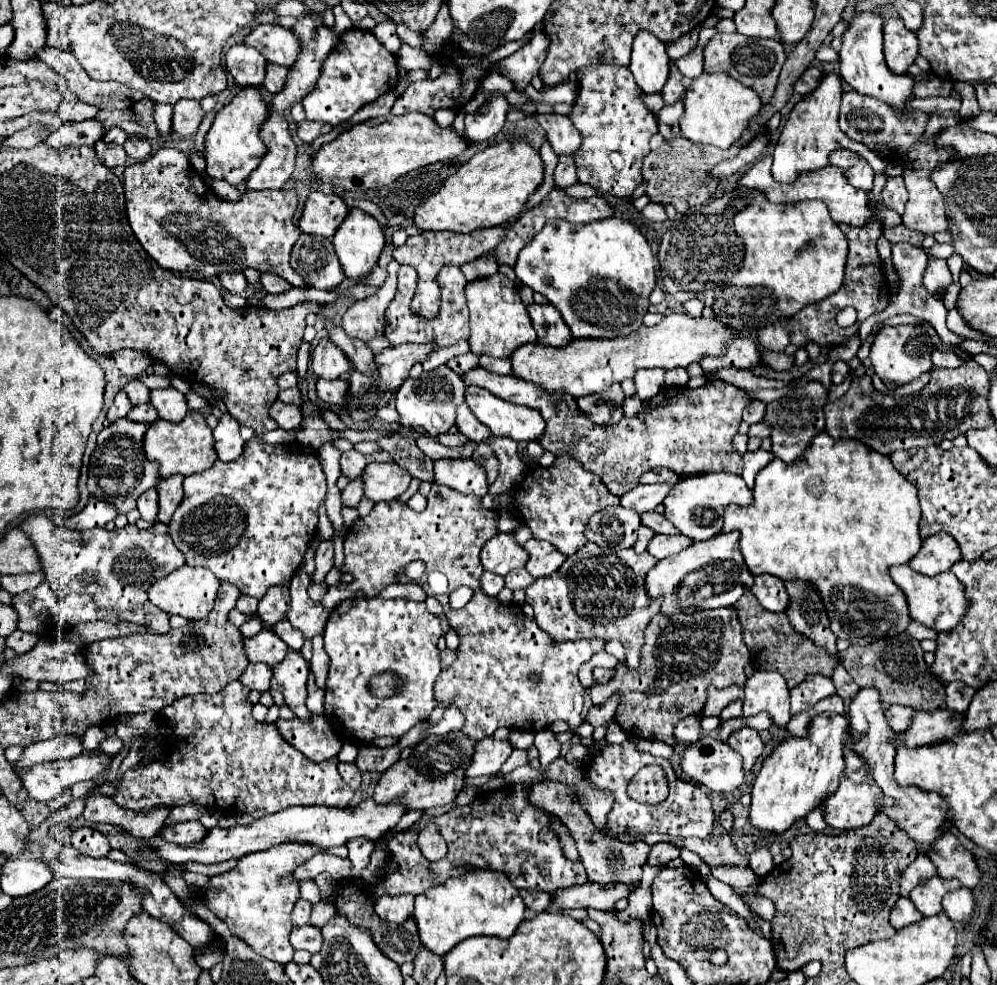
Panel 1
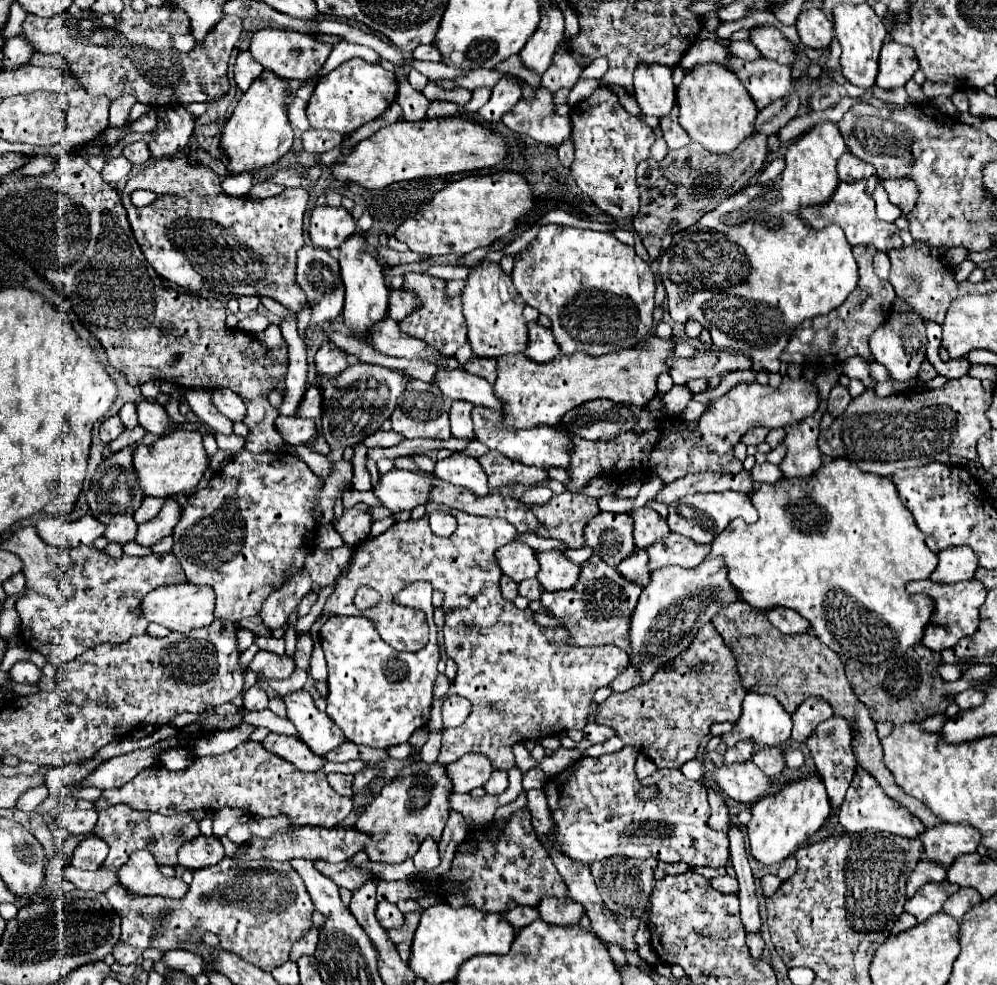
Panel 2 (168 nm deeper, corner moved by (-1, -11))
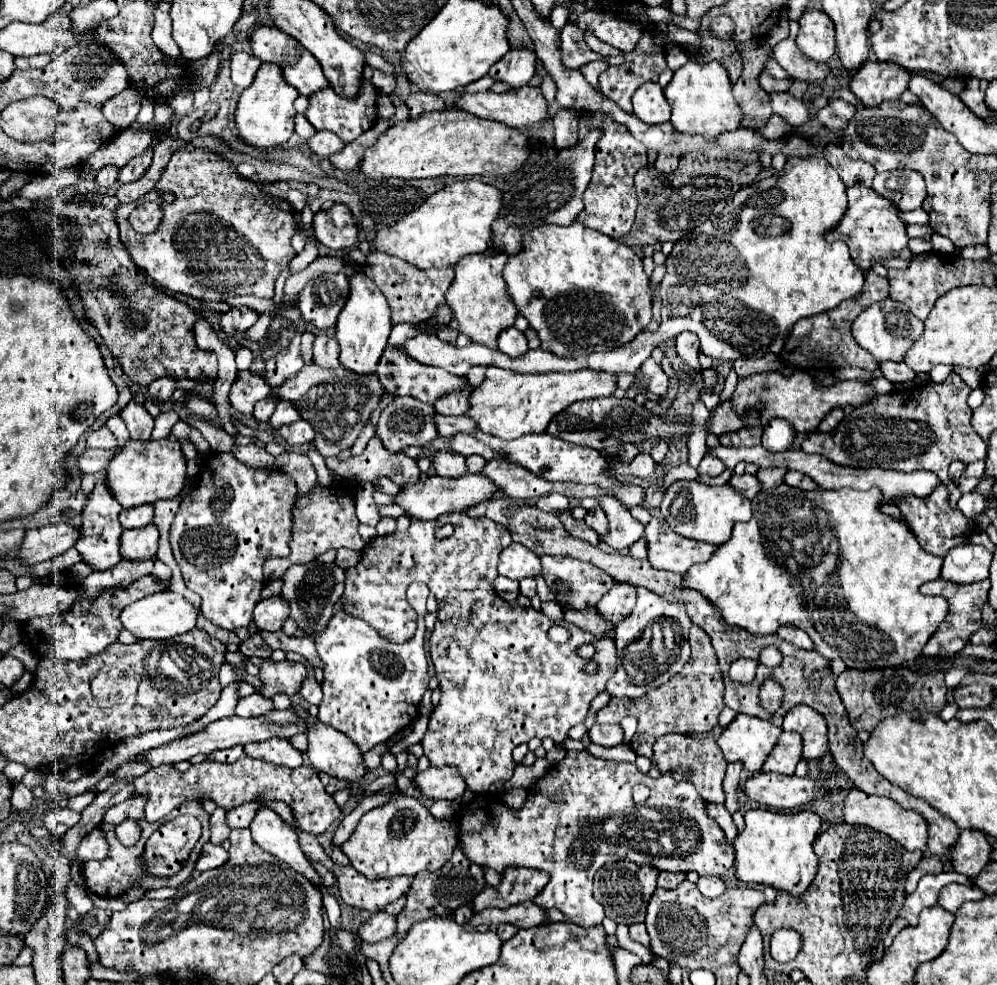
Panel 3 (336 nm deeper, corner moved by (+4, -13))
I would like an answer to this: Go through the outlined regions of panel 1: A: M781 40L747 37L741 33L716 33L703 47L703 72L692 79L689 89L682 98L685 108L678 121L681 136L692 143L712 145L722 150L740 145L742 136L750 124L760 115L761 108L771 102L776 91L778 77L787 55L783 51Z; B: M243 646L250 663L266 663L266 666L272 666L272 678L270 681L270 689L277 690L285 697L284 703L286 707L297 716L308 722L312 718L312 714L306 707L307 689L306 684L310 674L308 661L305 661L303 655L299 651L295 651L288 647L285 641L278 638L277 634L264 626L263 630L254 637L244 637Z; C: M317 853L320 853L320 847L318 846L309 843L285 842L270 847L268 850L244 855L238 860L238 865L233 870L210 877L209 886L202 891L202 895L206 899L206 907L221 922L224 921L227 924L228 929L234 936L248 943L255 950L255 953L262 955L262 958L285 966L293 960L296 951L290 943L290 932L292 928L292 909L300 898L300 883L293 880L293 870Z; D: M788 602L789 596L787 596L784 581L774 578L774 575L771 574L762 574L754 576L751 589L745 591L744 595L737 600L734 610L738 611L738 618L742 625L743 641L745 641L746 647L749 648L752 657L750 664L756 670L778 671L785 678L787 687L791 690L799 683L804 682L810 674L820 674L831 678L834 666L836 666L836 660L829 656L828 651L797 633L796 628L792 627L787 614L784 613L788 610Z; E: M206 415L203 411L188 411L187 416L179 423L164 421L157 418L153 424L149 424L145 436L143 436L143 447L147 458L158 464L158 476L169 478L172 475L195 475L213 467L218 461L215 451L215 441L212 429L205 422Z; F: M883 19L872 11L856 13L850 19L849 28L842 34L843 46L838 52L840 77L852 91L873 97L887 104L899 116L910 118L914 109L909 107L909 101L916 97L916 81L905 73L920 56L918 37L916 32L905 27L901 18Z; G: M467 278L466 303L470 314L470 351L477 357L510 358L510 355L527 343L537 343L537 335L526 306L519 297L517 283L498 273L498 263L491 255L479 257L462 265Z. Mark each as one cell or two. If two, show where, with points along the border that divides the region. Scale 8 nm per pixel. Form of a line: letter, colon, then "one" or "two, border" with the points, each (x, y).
A: two, border (704, 72), (726, 73), (738, 82), (748, 86), (764, 105)
B: two, border (290, 649), (281, 659), (272, 666)
C: one
D: two, border (751, 590), (754, 597), (765, 609), (783, 612)
E: one
F: two, border (884, 21), (882, 27), (884, 61), (891, 70), (904, 74)
G: two, border (497, 272), (491, 276), (480, 277), (468, 282)

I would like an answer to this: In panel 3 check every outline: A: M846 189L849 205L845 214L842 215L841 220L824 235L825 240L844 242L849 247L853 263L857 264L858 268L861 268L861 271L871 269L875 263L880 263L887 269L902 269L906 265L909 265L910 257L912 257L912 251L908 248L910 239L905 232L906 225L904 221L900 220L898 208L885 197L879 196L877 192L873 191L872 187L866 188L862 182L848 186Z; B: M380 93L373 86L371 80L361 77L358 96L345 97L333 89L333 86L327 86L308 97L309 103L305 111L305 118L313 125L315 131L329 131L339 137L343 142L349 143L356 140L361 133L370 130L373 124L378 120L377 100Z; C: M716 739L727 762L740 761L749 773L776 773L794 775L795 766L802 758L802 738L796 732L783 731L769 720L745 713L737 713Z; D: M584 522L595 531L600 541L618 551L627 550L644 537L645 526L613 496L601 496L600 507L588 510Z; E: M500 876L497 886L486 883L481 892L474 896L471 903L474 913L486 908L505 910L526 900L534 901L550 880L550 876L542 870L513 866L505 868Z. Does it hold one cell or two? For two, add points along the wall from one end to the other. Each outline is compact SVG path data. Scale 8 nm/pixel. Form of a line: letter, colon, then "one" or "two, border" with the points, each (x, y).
A: one
B: one
C: two, border (784, 731), (766, 756), (761, 766), (762, 770)
D: two, border (600, 506), (607, 518), (608, 533), (599, 538)
E: one

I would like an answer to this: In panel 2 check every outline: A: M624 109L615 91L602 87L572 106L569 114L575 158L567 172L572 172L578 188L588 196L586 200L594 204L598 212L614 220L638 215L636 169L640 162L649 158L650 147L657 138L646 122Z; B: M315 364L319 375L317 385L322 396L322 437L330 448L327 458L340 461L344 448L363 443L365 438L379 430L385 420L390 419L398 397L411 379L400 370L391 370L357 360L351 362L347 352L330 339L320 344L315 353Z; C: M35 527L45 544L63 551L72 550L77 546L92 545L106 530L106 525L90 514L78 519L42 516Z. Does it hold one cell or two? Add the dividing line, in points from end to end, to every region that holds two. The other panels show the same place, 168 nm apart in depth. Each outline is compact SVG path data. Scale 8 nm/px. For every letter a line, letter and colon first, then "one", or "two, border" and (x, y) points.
A: one
B: two, border (350, 361), (346, 367), (333, 377), (319, 375)
C: one

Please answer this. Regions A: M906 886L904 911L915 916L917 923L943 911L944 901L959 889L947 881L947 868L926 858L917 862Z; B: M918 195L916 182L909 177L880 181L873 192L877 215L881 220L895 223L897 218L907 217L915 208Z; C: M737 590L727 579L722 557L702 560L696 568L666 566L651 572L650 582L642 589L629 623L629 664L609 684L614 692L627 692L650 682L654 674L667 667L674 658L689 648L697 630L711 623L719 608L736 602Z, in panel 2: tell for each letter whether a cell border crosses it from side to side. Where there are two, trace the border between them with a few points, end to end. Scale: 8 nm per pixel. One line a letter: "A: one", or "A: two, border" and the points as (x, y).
A: two, border (946, 880), (927, 882), (907, 899)
B: two, border (879, 184), (885, 190), (888, 199), (903, 215)
C: one

